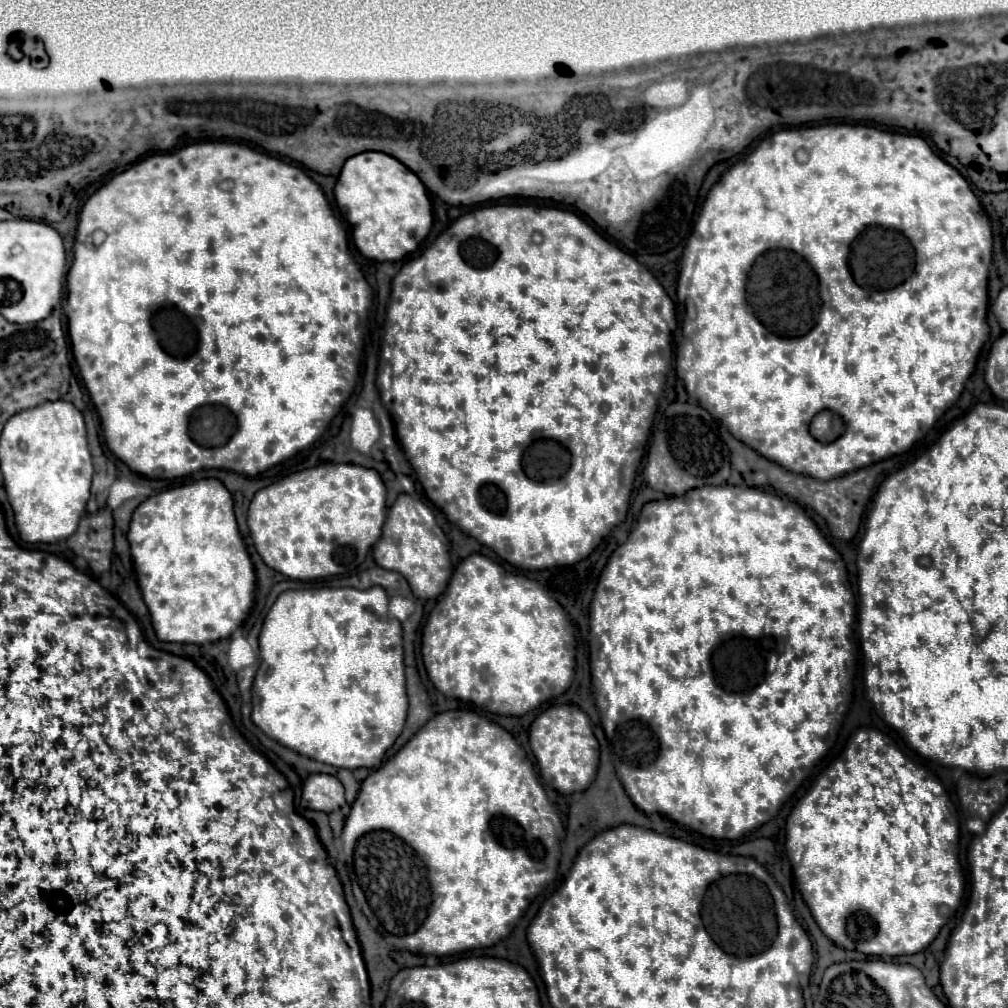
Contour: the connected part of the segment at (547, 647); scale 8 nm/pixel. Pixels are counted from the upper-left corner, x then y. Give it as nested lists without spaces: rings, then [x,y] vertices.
[[[481,553],[469,555],[455,567],[447,591],[429,613],[421,645],[427,675],[445,697],[473,703],[495,715],[521,717],[543,701],[563,695],[573,681],[573,635],[563,607],[537,581],[509,573]]]

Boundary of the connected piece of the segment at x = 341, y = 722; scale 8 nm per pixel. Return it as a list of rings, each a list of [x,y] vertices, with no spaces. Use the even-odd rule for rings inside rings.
[[[321,587],[319,589],[303,589],[303,591],[285,591],[277,597],[271,611],[265,617],[261,635],[259,635],[259,651],[261,651],[261,667],[253,681],[253,693],[259,699],[253,699],[253,723],[271,739],[281,745],[327,765],[345,767],[345,769],[377,768],[382,764],[385,751],[395,743],[399,733],[403,731],[407,717],[407,693],[405,693],[405,665],[403,665],[403,641],[401,641],[401,623],[387,619],[389,597],[381,587],[373,587],[367,591],[353,587]],[[373,631],[383,631],[383,639],[373,635]]]

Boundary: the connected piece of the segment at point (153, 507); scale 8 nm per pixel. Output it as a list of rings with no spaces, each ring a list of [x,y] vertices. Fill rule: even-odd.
[[[201,479],[145,499],[133,513],[129,543],[157,639],[195,645],[227,639],[248,616],[253,606],[255,571],[237,529],[231,493],[219,479]]]

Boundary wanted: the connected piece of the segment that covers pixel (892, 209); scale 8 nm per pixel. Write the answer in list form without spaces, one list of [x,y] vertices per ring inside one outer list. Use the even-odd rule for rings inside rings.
[[[817,125],[787,131],[781,129],[769,139],[763,139],[749,157],[731,167],[711,187],[695,224],[695,231],[689,238],[689,245],[679,262],[677,283],[677,297],[685,297],[684,301],[678,299],[678,302],[684,302],[685,315],[673,333],[677,345],[677,375],[683,379],[687,393],[699,401],[715,419],[719,419],[735,439],[743,441],[763,457],[783,465],[787,471],[827,481],[917,448],[918,443],[926,439],[915,439],[915,435],[933,429],[943,411],[947,411],[957,401],[975,369],[981,348],[988,340],[987,290],[991,265],[991,225],[979,199],[963,175],[939,159],[921,137],[887,133],[865,125]],[[915,251],[919,251],[919,275],[915,275]],[[799,255],[807,259],[815,271],[811,271],[811,267],[807,267]],[[821,409],[833,409],[847,421],[845,437],[839,437],[829,445],[823,445],[811,437],[809,421]]]

